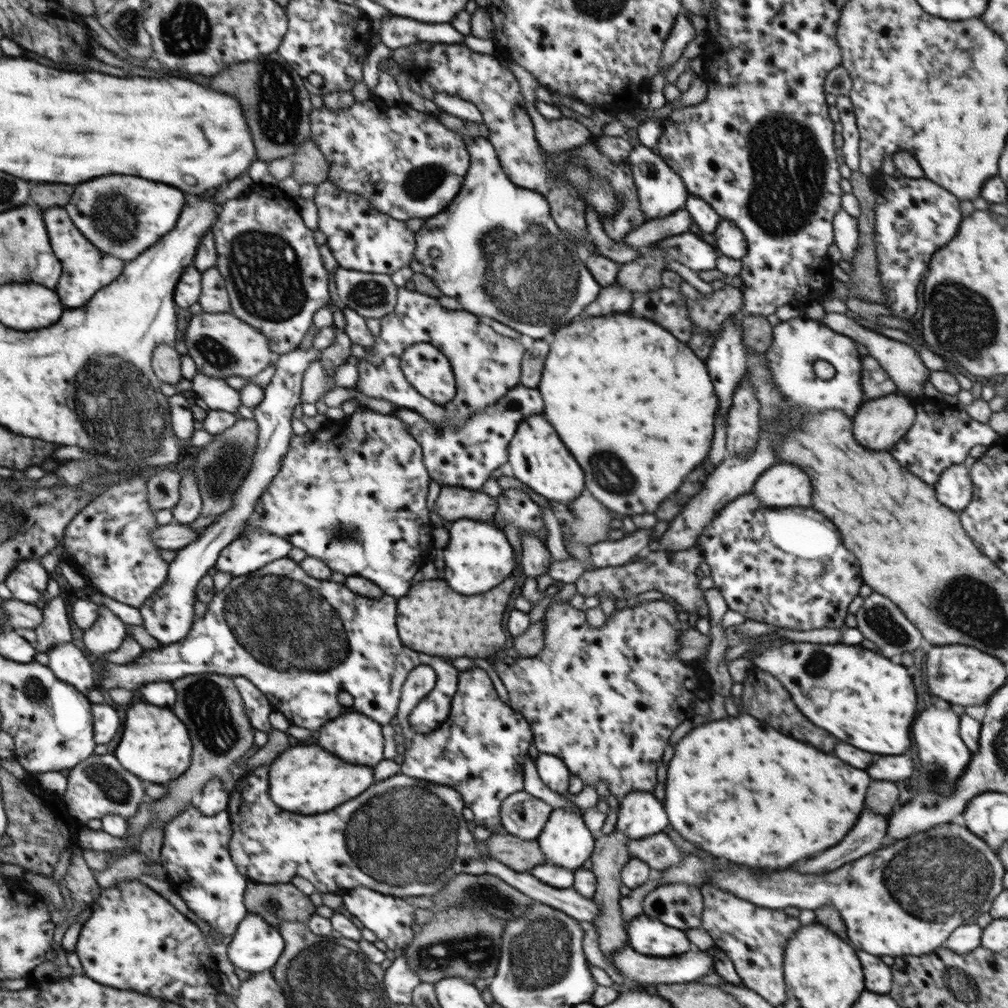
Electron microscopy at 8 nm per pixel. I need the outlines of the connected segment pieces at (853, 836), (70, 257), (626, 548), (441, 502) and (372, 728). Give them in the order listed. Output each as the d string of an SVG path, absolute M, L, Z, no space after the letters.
M864 810L856 826L846 834L840 844L822 852L822 856L806 860L796 870L800 874L826 874L878 850L886 836L887 820L888 816L883 816L880 812Z
M64 208L44 209L44 216L47 227L49 228L49 237L52 247L56 253L58 260L61 261L61 279L57 285L58 292L62 292L62 303L66 308L80 308L86 306L94 294L117 280L125 268L125 261L120 257L112 256L102 252L90 244L80 232L78 228L72 224L72 220L68 218Z
M637 529L632 534L626 534L622 539L609 541L600 540L598 543L590 545L590 560L592 566L618 567L628 564L636 559L636 556L645 546L650 544L650 535L654 531L651 529Z
M444 486L434 503L434 510L447 521L472 518L492 522L497 510L497 499L482 490Z
M344 712L337 718L326 722L318 732L318 744L328 752L334 752L342 760L350 764L368 764L376 766L382 759L384 749L384 734L381 725L360 712Z

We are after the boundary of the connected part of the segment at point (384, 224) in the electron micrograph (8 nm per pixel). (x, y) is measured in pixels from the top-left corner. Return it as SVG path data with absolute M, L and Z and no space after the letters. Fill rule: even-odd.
M330 180L316 185L313 199L318 206L319 229L326 235L328 247L339 267L390 276L401 268L411 267L417 234L406 226L405 221L379 212L364 197L346 192Z

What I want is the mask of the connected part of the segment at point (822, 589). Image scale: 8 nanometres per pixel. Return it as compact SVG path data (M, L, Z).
M752 491L724 503L718 515L702 529L696 544L704 550L714 586L722 592L730 609L745 618L790 630L841 628L848 605L863 585L858 560L844 548L836 526L812 508L770 508L760 503Z

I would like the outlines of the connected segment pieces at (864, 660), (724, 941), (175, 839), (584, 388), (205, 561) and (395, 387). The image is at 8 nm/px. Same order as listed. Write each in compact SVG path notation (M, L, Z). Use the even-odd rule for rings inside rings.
M769 637L754 640L749 650L755 651L751 659L756 670L770 673L786 688L790 697L798 704L800 712L808 716L816 726L832 732L842 742L848 742L860 750L872 754L902 754L912 744L912 722L916 714L916 692L912 678L906 674L906 668L890 662L882 654L866 650L861 645L815 644L810 642L788 642L778 646L768 646Z
M705 885L703 893L700 926L709 932L716 942L715 947L721 949L734 963L737 975L746 988L762 996L773 1007L784 1004L784 953L787 940L790 940L794 931L801 925L800 920L788 916L784 909L760 907L713 885Z
M188 806L165 826L160 852L160 861L177 894L190 910L225 936L236 934L247 915L244 892L250 881L238 871L231 856L229 844L233 834L232 818L227 810L206 816L196 806Z
M629 311L602 316L592 315L586 318L580 316L576 322L570 322L568 326L562 326L551 334L549 353L543 368L542 379L537 388L544 402L543 415L582 467L585 474L585 488L596 500L615 513L619 512L630 517L645 512L654 513L666 498L676 492L686 476L708 457L712 434L714 434L714 412L718 408L718 398L714 392L712 378L708 376L704 362L698 362L698 356L694 356L694 352L684 342L676 340L666 328L658 326L656 322L650 322L646 317L638 317Z
M311 347L308 350L296 348L291 352L274 357L276 371L270 383L263 388L264 400L252 408L259 430L258 446L252 458L252 469L244 478L240 489L234 494L232 508L222 512L212 524L206 526L194 542L177 551L175 559L169 564L165 586L158 587L158 590L149 596L148 602L141 604L139 608L143 627L150 636L158 640L161 646L177 643L189 634L190 628L193 628L196 586L200 578L208 574L208 570L217 564L216 560L219 560L218 556L221 556L222 550L240 536L240 529L255 514L254 505L259 502L262 495L266 494L269 482L280 469L280 461L286 455L290 447L290 437L293 435L292 416L298 413L301 405L300 390L302 390L304 370L320 354L320 351Z
M397 287L396 307L390 314L380 318L380 334L375 336L375 346L372 349L366 349L366 357L358 360L359 380L353 392L354 390L359 390L366 396L370 396L370 398L383 398L391 402L394 408L412 409L438 427L448 425L448 423L450 425L460 425L462 421L466 421L468 415L472 415L474 411L484 409L486 405L496 403L510 389L520 384L521 362L524 351L525 348L521 338L506 338L506 336L500 335L490 327L486 319L462 308L447 310L440 305L436 297L420 293L419 291L408 290L406 287ZM422 342L432 344L437 350L444 353L444 356L450 361L454 373L456 394L450 402L442 404L442 406L423 397L406 380L400 368L402 354L410 346Z

